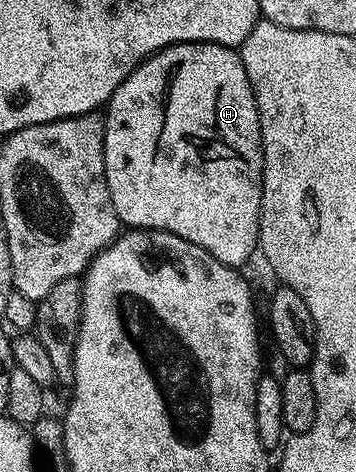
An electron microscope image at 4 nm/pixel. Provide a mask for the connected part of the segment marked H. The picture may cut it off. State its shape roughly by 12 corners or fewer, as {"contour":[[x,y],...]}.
{"contour":[[173,44],[103,116],[122,225],[230,266],[265,150],[240,51]]}

